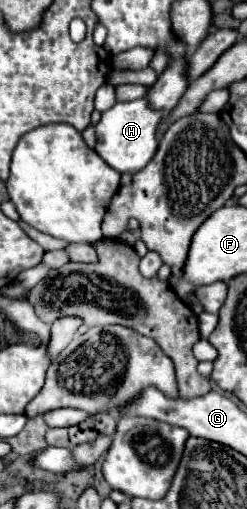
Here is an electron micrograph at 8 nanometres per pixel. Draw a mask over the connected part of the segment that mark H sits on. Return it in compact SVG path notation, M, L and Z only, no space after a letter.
M133 100L133 102L117 102L113 108L105 110L101 114L101 120L95 126L95 134L97 134L97 144L95 150L97 154L117 172L125 174L135 174L141 168L145 168L149 164L149 160L153 158L155 150L157 150L157 140L155 140L155 132L157 126L163 118L163 112L155 112L147 106L147 100Z

